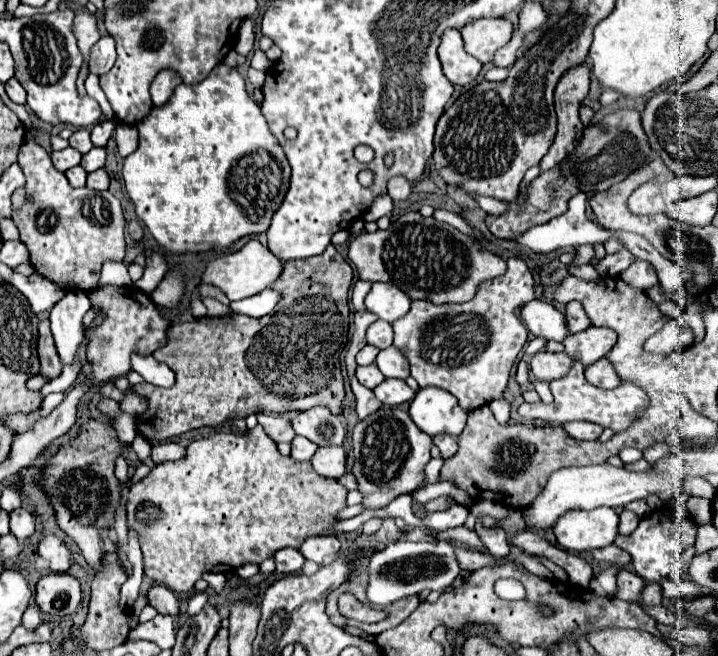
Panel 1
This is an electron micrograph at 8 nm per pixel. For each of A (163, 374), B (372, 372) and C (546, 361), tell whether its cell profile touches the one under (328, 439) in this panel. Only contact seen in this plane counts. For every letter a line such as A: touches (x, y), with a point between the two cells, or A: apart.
A: apart
B: apart
C: apart

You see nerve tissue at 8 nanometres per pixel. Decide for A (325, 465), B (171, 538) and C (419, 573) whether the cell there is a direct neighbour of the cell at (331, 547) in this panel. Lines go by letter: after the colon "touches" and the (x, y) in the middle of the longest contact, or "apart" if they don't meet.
A: apart
B: touches (306, 538)
C: apart

